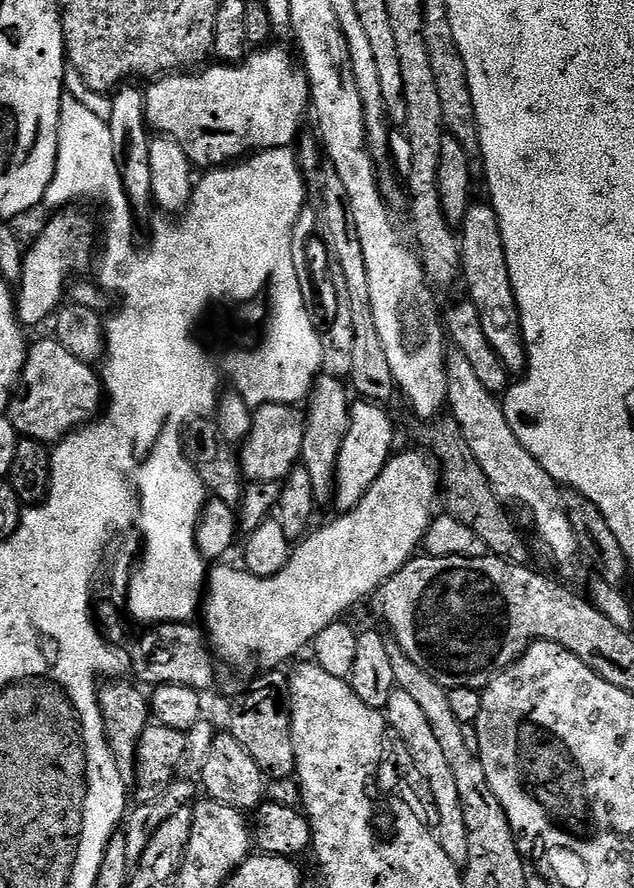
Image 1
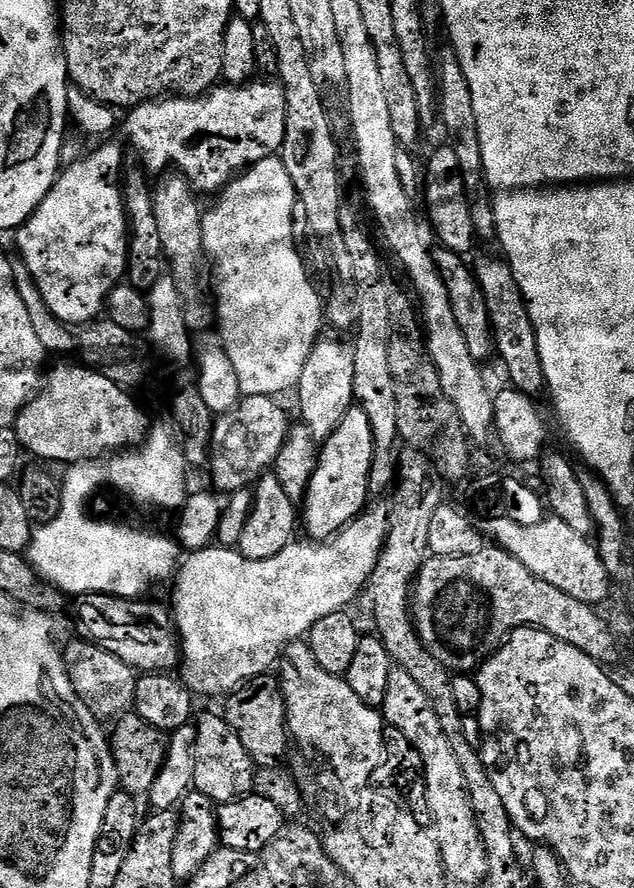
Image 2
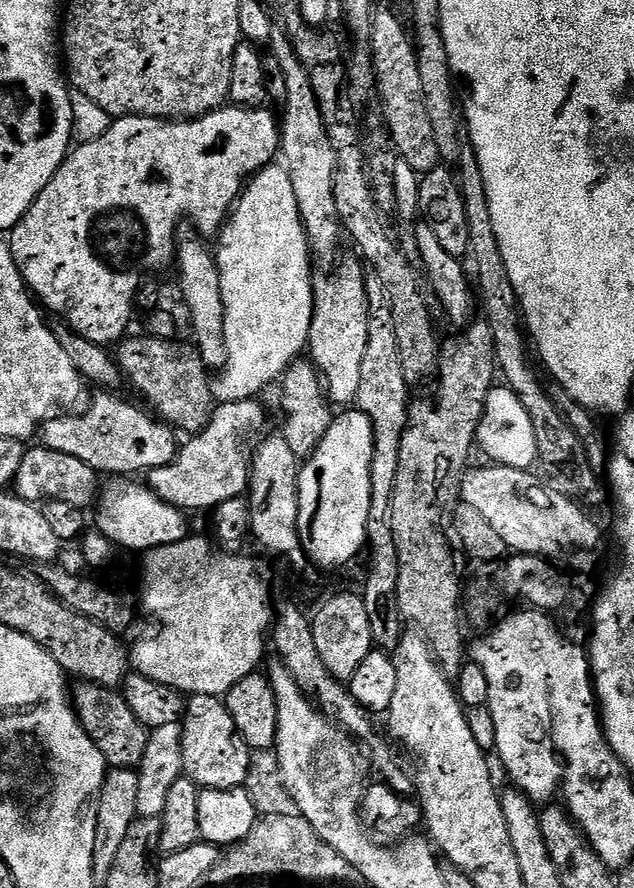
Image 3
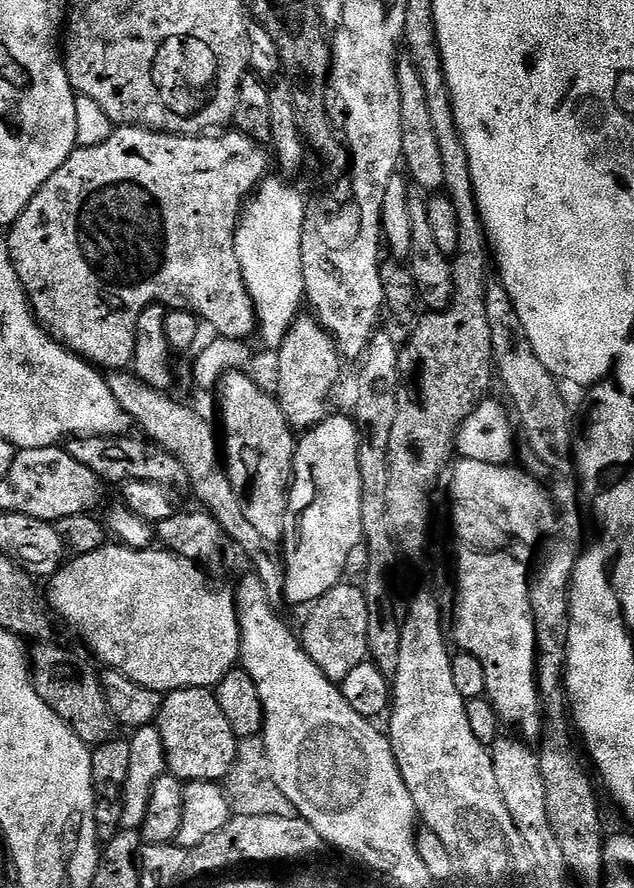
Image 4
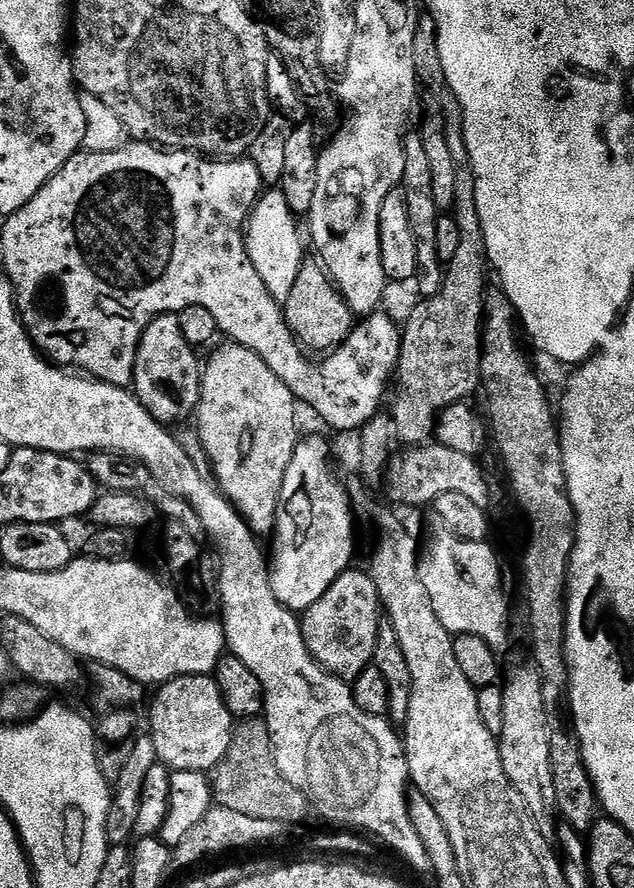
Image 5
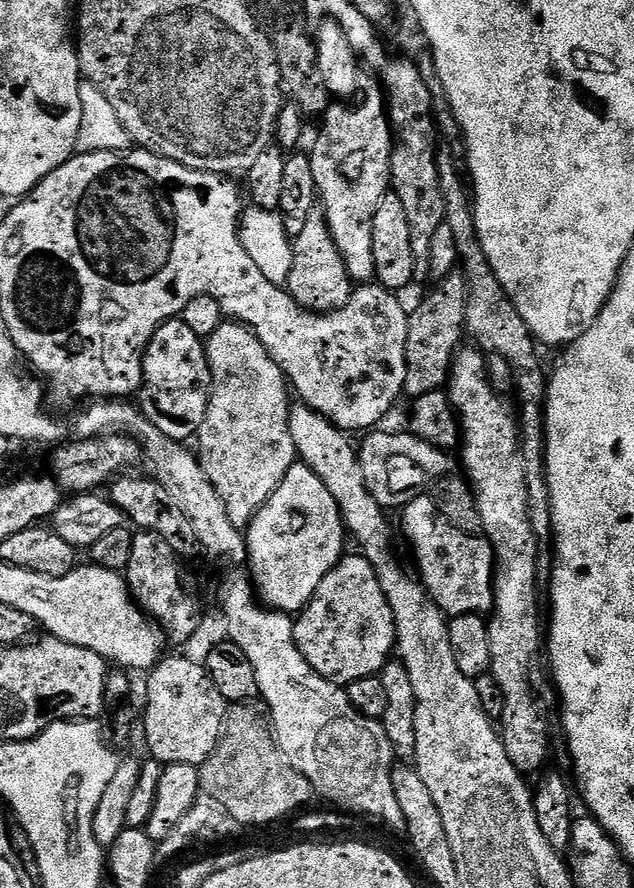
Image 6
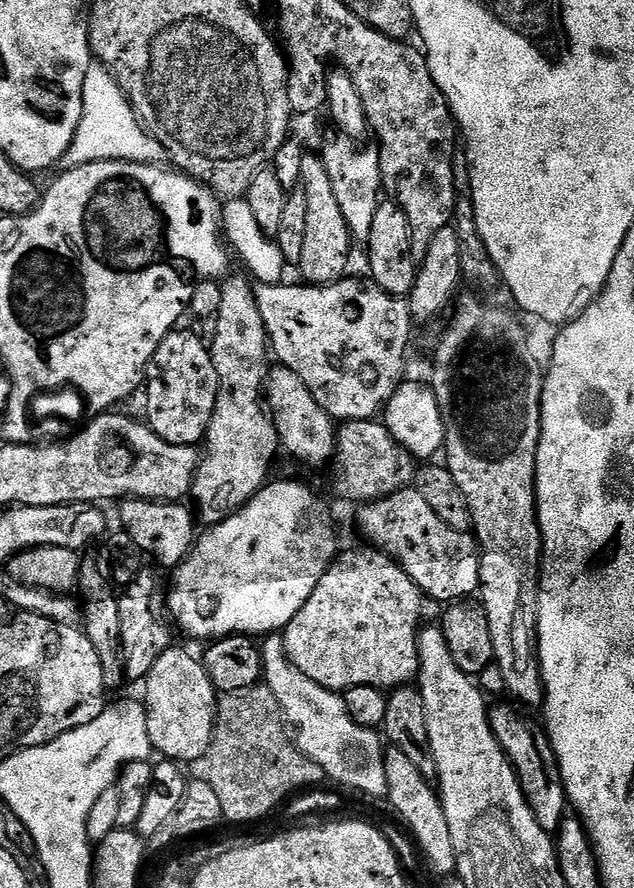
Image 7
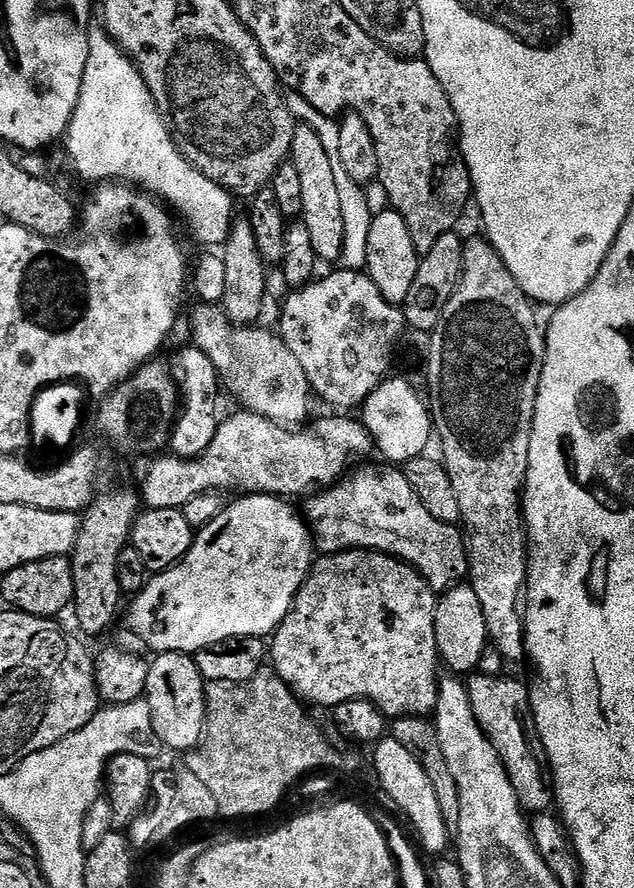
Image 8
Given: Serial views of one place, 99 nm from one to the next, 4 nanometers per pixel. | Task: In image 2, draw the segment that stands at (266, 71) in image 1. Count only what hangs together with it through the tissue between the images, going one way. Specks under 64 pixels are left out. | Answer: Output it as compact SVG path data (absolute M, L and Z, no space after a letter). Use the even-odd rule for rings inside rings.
M276 82L260 83L217 86L203 96L153 98L127 113L128 121L123 121L122 130L124 126L149 173L164 174L171 164L177 164L179 175L187 178L197 193L219 193L234 174L277 155L286 138L284 89Z

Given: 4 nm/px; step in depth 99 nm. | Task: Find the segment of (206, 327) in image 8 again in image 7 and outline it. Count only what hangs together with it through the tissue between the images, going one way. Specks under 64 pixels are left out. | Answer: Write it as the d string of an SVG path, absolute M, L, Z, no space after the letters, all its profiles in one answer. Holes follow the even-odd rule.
M283 366L273 367L266 381L266 404L271 409L272 427L283 451L285 448L290 455L308 464L324 464L327 460L329 463L335 457L337 421L327 416L322 406L318 406L314 394L310 394L306 382L302 382L298 374Z

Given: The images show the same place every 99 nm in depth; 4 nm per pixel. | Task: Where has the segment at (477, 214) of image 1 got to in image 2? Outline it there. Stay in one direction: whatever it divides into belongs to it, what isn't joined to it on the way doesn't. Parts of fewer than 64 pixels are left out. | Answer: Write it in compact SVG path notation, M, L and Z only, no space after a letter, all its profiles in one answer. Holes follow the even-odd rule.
M480 256L474 260L474 271L478 286L486 298L486 310L490 310L494 352L504 363L508 380L524 396L544 396L548 383L542 370L542 358L538 354L538 338L534 334L534 322L530 322L528 307L522 290L514 278L514 270L507 259L496 256Z

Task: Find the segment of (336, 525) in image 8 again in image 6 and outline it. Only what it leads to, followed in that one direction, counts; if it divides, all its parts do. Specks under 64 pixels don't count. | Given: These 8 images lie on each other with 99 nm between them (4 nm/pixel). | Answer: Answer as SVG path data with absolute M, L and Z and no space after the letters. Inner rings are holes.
M425 494L414 498L399 513L400 524L404 527L404 536L416 555L416 568L424 589L445 617L475 616L477 614L491 613L492 584L496 581L496 557L492 554L492 543L483 535L467 536L462 529L447 516L441 516L440 505L431 495Z

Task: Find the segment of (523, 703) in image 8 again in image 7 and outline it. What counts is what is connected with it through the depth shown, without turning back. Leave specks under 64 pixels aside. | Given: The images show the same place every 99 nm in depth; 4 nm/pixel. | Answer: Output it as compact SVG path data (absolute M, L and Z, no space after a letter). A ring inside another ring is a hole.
M515 703L492 704L488 709L488 721L494 738L500 743L500 748L512 763L512 769L524 792L526 802L542 830L550 834L559 833L562 822L570 805L564 783L560 777L560 767L552 744L548 741L547 731L539 723L536 724Z

